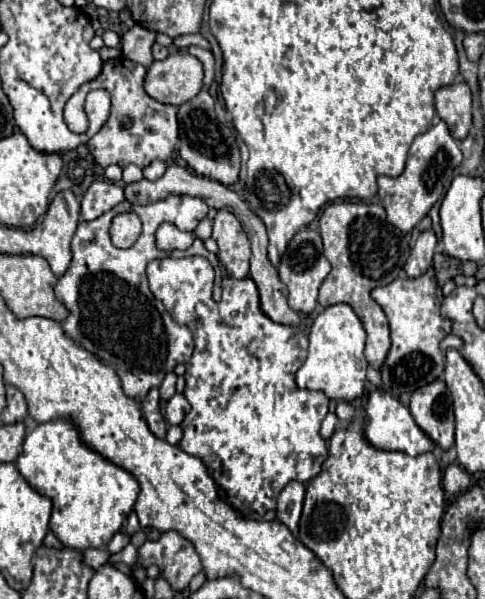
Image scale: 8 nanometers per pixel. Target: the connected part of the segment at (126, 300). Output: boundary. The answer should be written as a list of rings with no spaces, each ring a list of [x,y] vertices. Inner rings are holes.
[[[168,195],[166,199],[160,199],[156,203],[148,203],[148,205],[132,205],[128,201],[122,201],[118,203],[116,207],[112,207],[110,211],[106,211],[104,215],[100,215],[98,219],[94,221],[80,221],[78,223],[78,229],[72,237],[72,263],[68,267],[68,271],[58,279],[54,291],[56,291],[56,297],[68,307],[70,315],[68,319],[62,323],[64,327],[64,333],[68,337],[72,337],[80,347],[88,349],[88,351],[94,351],[92,355],[96,355],[102,363],[110,365],[120,381],[122,381],[122,389],[128,397],[136,399],[138,403],[142,403],[148,395],[150,389],[154,387],[160,387],[162,379],[166,377],[166,373],[174,371],[174,367],[178,363],[186,363],[190,357],[192,357],[192,351],[194,351],[194,335],[192,335],[192,329],[188,325],[178,325],[174,323],[174,319],[170,317],[170,313],[166,311],[166,307],[148,291],[148,281],[146,281],[146,265],[152,261],[152,259],[162,259],[162,257],[188,257],[188,255],[200,255],[200,257],[206,257],[214,271],[216,271],[216,293],[220,293],[220,265],[218,265],[218,259],[216,255],[208,253],[202,239],[194,239],[194,243],[180,251],[180,249],[172,249],[172,251],[162,251],[156,247],[156,229],[168,221],[168,223],[174,223],[180,231],[194,231],[196,225],[208,215],[208,205],[200,199],[200,197],[190,197],[190,195]],[[122,211],[134,211],[140,215],[142,219],[142,235],[138,237],[138,241],[128,247],[128,249],[118,249],[112,245],[110,241],[110,221],[116,213],[122,213]]]

